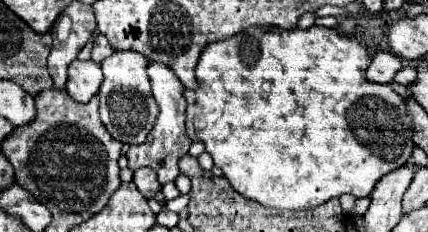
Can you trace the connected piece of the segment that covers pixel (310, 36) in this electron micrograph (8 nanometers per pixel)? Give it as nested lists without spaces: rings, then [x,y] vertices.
[[[250,27],[248,31],[236,33],[228,39],[220,39],[208,43],[200,53],[200,61],[196,65],[196,81],[198,89],[184,89],[186,97],[186,133],[192,141],[200,141],[206,147],[206,153],[212,155],[214,165],[222,169],[222,175],[230,181],[230,185],[244,195],[246,199],[254,199],[266,207],[274,209],[312,209],[328,199],[340,197],[344,193],[352,193],[354,197],[368,197],[374,189],[376,181],[386,173],[398,169],[410,159],[412,153],[412,129],[404,111],[404,99],[394,93],[388,85],[370,83],[366,79],[366,67],[370,65],[370,53],[358,43],[354,37],[340,35],[336,29],[328,27],[310,27],[310,29],[280,29],[280,27]]]

